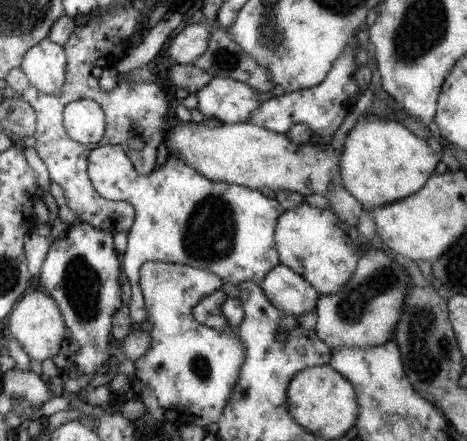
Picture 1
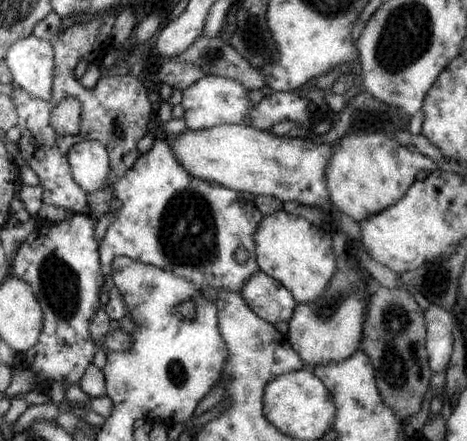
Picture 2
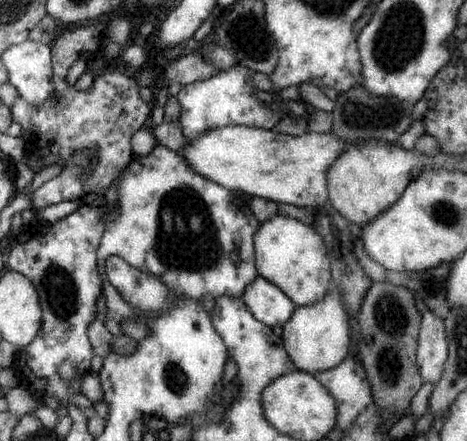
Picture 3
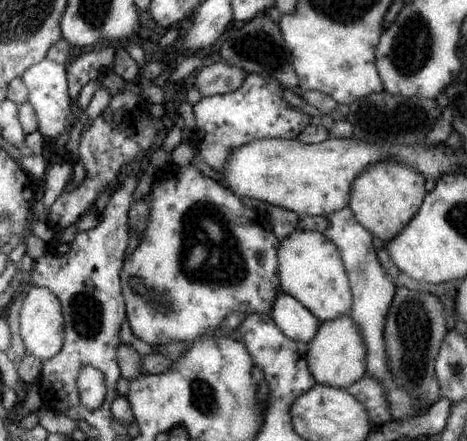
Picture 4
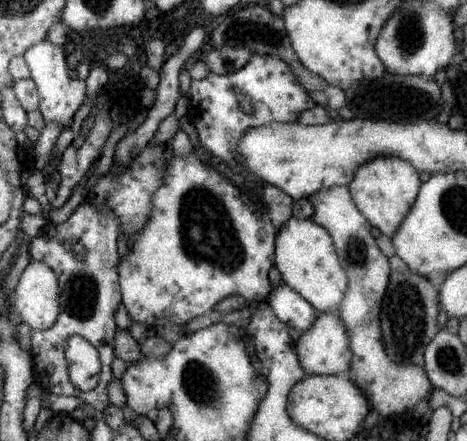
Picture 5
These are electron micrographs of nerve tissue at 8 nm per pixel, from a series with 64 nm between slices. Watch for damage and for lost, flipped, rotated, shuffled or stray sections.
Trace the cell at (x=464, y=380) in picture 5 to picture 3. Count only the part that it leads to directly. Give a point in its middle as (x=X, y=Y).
(x=433, y=352)

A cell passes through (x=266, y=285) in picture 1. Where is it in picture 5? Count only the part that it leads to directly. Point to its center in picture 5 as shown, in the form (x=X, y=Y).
(x=297, y=314)

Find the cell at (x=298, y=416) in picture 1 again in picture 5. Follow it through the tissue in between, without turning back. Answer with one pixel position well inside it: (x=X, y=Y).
(x=335, y=408)

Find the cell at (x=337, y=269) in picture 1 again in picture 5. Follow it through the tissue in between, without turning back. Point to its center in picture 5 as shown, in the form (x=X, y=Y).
(x=307, y=261)

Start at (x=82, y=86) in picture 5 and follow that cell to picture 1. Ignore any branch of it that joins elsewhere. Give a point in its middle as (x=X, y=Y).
(x=46, y=65)

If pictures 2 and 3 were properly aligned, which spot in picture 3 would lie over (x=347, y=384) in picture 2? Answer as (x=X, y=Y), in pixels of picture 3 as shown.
(x=341, y=384)

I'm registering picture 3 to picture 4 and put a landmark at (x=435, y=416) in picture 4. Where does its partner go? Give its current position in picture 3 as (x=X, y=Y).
(x=411, y=408)

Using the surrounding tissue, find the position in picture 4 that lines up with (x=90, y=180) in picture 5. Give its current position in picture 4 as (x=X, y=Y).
(x=94, y=201)

